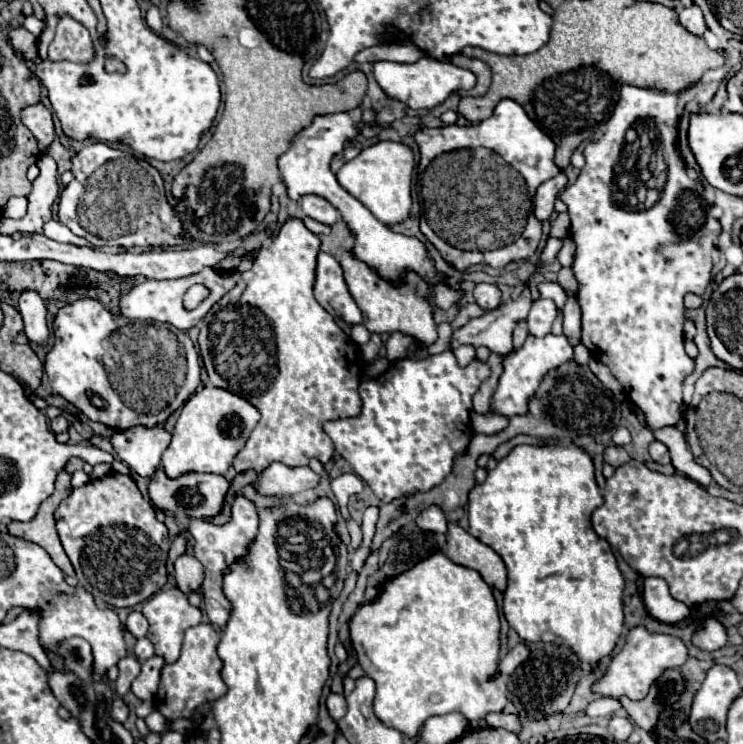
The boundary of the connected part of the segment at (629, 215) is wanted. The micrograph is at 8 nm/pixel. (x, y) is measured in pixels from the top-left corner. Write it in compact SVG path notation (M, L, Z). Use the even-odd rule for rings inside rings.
M623 84L611 120L601 122L595 128L592 141L597 142L589 142L583 150L585 166L577 180L561 192L561 200L567 204L571 218L571 238L575 242L571 270L579 282L577 302L583 316L581 342L611 370L629 400L641 408L645 424L651 430L677 426L681 422L681 386L693 372L693 360L683 348L683 298L687 292L703 294L711 282L711 250L721 232L719 220L707 214L703 184L689 178L687 168L681 164L677 124L683 108L679 108L679 98L681 92L661 92L657 88ZM627 128L637 130L635 144L625 142ZM677 206L683 206L683 210L691 208L691 212L681 212L681 218L677 214L681 226L673 226L671 222Z

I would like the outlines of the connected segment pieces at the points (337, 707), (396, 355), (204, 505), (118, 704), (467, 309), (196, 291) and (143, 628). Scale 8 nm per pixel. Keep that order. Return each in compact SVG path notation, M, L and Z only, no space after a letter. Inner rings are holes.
M329 694L327 696L327 710L333 716L333 720L339 720L345 716L345 696L343 694Z
M399 332L391 334L387 340L387 360L393 362L393 360L399 360L401 356L405 356L409 342L411 342L411 338L405 334L399 334Z
M159 470L149 484L149 496L159 508L171 510L171 512L183 512L189 518L213 518L213 516L217 516L223 508L223 500L225 500L227 490L229 490L229 482L223 476L197 474L197 472L191 472L191 474L185 474L185 476L171 480L165 476L163 470Z
M115 698L115 700L113 700L113 712L111 712L113 720L117 720L117 722L125 722L125 720L127 720L127 714L129 714L129 710L127 710L125 702L123 702L121 698Z
M467 304L467 306L463 306L463 308L459 310L459 316L451 322L451 328L453 328L453 330L463 328L471 318L477 318L477 316L481 316L481 314L483 314L483 310L479 308L479 304Z
M195 284L195 286L191 286L191 288L187 290L185 298L183 298L183 306L185 306L185 310L193 310L193 308L197 308L207 296L209 296L209 288L207 288L207 286L203 286L203 284Z
M131 612L127 622L125 622L127 630L135 636L135 638L143 638L147 634L147 628L149 628L149 622L145 620L145 616L141 612Z

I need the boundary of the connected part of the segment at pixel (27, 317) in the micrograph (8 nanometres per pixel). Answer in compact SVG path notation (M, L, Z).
M23 292L19 296L19 312L23 316L23 334L29 342L37 346L45 346L49 340L47 326L47 306L37 292Z

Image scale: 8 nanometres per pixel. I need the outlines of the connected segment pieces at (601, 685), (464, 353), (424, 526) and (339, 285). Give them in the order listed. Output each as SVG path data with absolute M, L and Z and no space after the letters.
M637 626L627 634L625 648L611 658L607 674L593 686L593 690L603 696L613 698L627 696L631 700L641 700L649 692L651 684L663 674L663 670L683 666L685 660L687 660L687 648L683 640L665 634L651 634L643 626Z
M463 346L463 348L455 348L455 350L453 350L453 354L455 354L457 362L459 362L461 366L465 366L465 364L469 364L469 362L473 360L473 356L475 356L475 348L473 348L473 346Z
M429 506L425 512L421 512L421 516L417 516L415 522L421 530L427 532L441 532L441 534L447 532L447 518L437 506Z
M319 252L319 256L317 256L313 294L315 294L315 300L329 314L341 318L343 322L347 322L351 326L363 322L361 310L357 308L355 300L351 298L351 294L347 290L339 262L327 252Z

